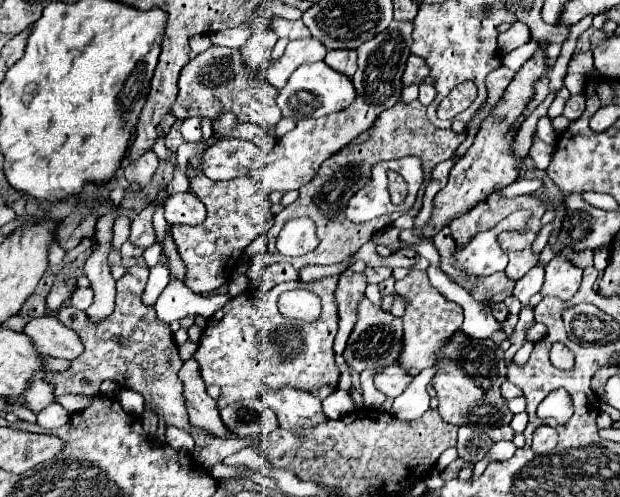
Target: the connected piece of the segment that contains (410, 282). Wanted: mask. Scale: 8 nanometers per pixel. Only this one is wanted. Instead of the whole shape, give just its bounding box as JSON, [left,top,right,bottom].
[395,268,463,370]

